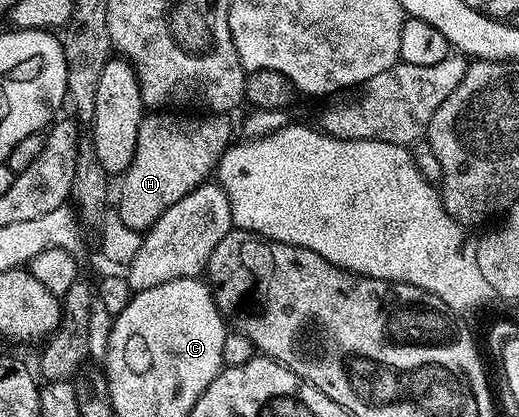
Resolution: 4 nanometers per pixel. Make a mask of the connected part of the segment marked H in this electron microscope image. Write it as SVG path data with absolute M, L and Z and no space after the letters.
M153 110L148 114L141 117L141 125L139 126L139 138L135 142L135 158L131 158L129 167L125 169L121 180L121 197L118 198L117 203L115 200L115 209L119 214L119 217L126 223L127 226L133 231L137 231L140 234L153 227L153 223L156 222L162 214L171 206L175 206L175 202L179 202L187 195L191 190L195 190L199 185L206 183L214 175L217 164L221 160L221 156L225 153L226 149L230 147L233 132L235 136L235 124L229 121L230 117L225 114L178 114L173 110Z

